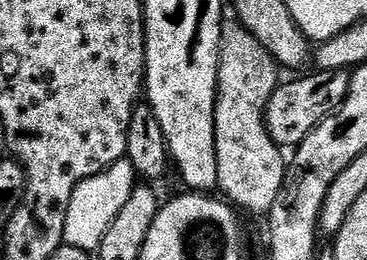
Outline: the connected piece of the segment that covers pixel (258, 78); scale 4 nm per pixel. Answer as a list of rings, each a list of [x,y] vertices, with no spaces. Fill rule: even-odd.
[[[226,21],[219,44],[218,94],[214,107],[218,189],[242,211],[260,216],[271,211],[286,180],[286,155],[269,138],[264,122],[264,110],[279,85],[277,74],[275,61],[247,28],[238,21]]]

